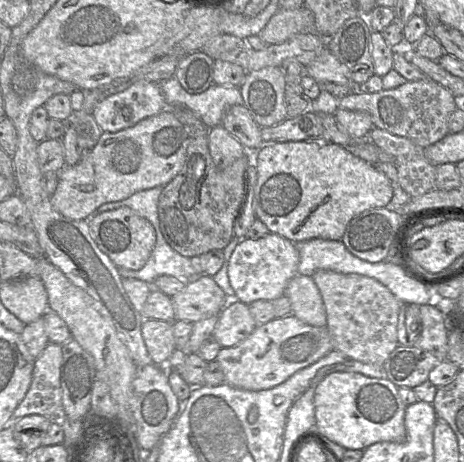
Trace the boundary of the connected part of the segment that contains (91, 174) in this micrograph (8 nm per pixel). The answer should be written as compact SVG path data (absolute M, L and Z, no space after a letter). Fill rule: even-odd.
M169 110L139 121L118 132L103 132L98 143L73 166L59 172L58 186L51 195L52 207L72 220L89 220L104 203L124 200L136 192L165 186L186 160L188 134Z

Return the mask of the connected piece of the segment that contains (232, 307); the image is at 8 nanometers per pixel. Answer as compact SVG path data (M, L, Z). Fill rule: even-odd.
M229 298L229 303L219 313L212 337L222 348L233 347L244 341L257 328L249 305L237 298Z

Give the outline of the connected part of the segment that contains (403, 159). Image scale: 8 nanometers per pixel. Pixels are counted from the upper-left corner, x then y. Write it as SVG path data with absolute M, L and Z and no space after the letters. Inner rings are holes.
M374 127L369 139L393 158L398 180L411 197L421 196L436 187L436 167L424 156L424 148L406 137Z

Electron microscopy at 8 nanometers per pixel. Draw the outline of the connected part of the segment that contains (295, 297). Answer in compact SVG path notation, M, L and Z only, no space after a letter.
M311 276L293 277L287 284L284 295L291 302L292 315L301 322L317 327L327 326L323 298Z

